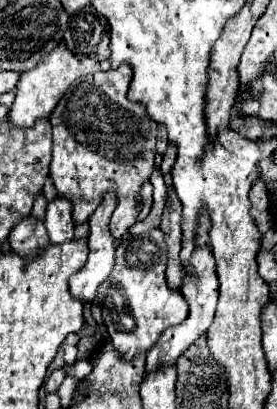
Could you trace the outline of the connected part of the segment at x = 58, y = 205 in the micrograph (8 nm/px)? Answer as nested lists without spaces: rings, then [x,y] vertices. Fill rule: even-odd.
[[[57,197],[47,205],[47,217],[45,227],[49,233],[49,241],[53,245],[59,245],[63,241],[73,239],[73,221],[71,221],[71,207],[65,203],[65,199]]]

